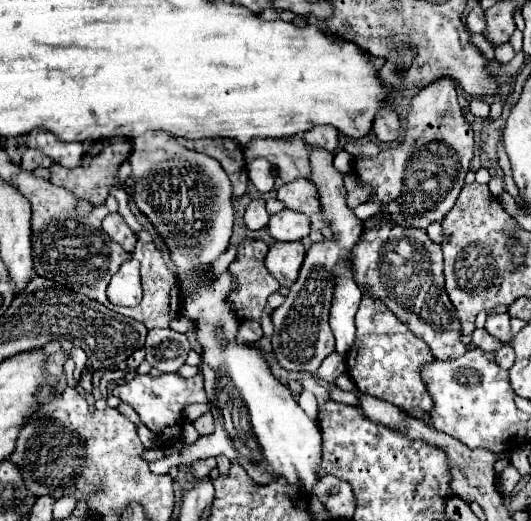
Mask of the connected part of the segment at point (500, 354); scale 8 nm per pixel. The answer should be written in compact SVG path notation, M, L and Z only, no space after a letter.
M502 346L500 350L496 350L494 352L494 360L496 360L496 364L500 364L502 368L510 368L512 366L512 362L514 362L514 354L512 354L512 348L510 346Z

